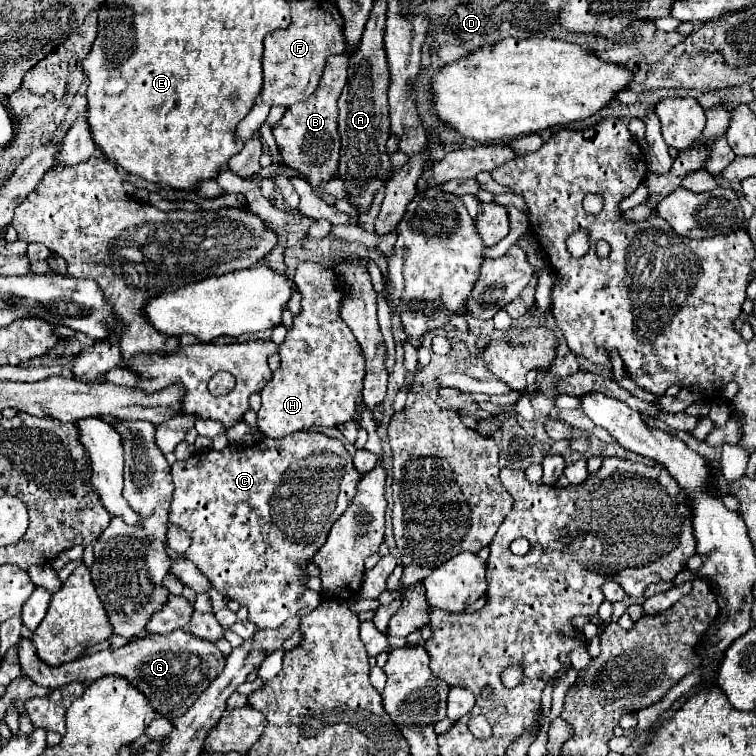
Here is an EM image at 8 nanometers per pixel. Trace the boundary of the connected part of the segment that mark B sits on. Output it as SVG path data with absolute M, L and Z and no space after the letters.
M334 55L328 59L324 75L320 79L318 89L302 103L292 105L280 123L274 127L274 139L286 157L286 165L294 167L296 171L302 173L314 187L322 185L322 181L330 179L336 173L338 167L338 151L340 151L340 135L336 131L336 117L338 117L338 107L336 101L340 97L340 91L346 83L346 71L348 71L348 61L350 55Z

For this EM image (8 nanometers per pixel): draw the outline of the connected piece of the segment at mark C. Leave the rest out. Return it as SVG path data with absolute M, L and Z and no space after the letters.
M294 431L282 439L264 437L250 447L228 445L222 451L210 449L186 461L176 461L172 479L176 489L170 505L170 523L180 525L192 537L186 557L210 579L218 593L248 607L248 619L258 629L278 629L288 617L304 617L320 605L322 599L306 589L300 579L306 575L302 571L304 565L322 547L330 527L356 495L360 473L354 469L342 441L316 431Z

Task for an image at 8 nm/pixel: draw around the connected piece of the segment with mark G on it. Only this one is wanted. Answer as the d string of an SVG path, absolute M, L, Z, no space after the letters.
M182 629L166 635L138 639L136 643L124 645L120 649L110 647L106 651L80 657L78 661L60 667L50 667L44 661L38 661L38 655L34 653L34 643L28 637L22 637L18 641L18 659L26 677L36 681L36 685L50 689L58 689L72 681L88 683L104 675L122 675L150 699L152 707L160 715L166 715L170 719L186 713L186 709L190 709L190 703L194 703L198 695L210 685L210 681L214 681L214 677L224 669L224 657L216 645L210 645L210 641L202 641Z

